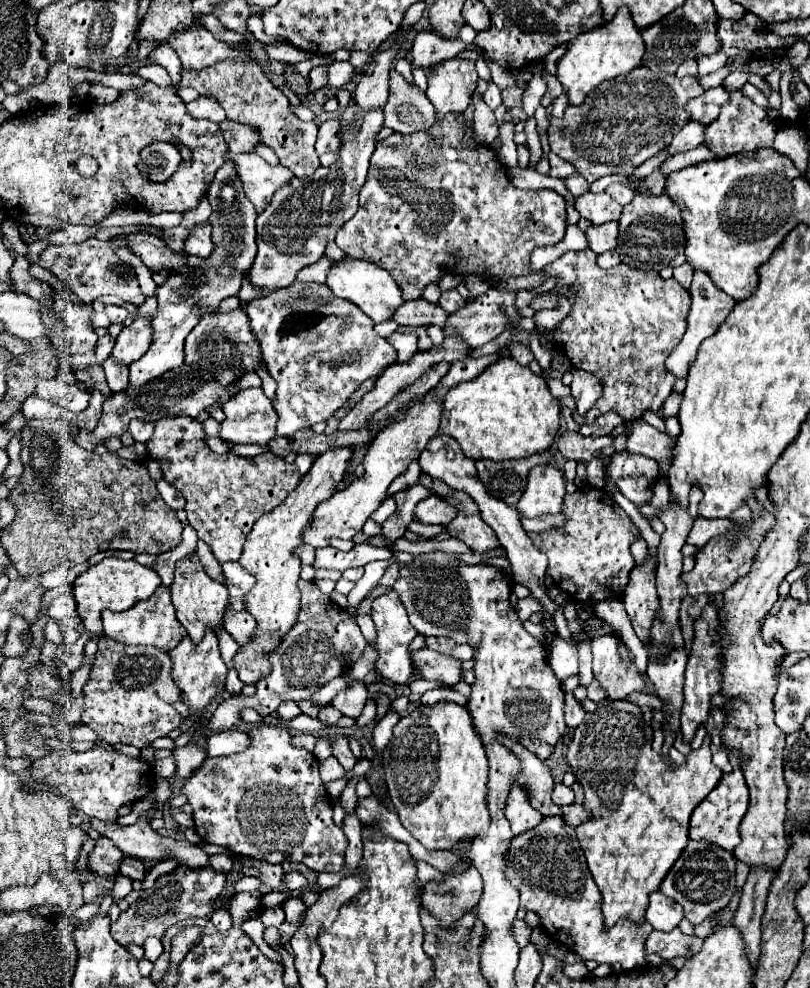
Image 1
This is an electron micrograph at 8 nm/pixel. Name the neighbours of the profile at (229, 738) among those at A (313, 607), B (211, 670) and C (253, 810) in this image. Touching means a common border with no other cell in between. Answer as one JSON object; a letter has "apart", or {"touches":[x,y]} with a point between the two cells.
{"A":{"touches":[224,730]},"B":"apart","C":{"touches":[236,752]}}

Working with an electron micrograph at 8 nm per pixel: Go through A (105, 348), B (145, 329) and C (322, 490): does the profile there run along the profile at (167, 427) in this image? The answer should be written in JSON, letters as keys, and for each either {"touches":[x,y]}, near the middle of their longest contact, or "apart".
{"A":"apart","B":"apart","C":{"touches":[264,514]}}

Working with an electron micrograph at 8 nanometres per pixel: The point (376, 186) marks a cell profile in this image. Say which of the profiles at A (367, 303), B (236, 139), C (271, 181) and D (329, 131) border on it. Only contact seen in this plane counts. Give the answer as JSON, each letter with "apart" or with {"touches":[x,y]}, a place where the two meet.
{"A":{"touches":[385,270]},"B":"apart","C":"apart","D":"apart"}

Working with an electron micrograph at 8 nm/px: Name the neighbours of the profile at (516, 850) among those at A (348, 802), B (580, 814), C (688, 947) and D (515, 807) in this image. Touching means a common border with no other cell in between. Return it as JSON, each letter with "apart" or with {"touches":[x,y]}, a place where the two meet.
{"A":"apart","B":{"touches":[566,823]},"C":{"touches":[645,942]},"D":{"touches":[531,829]}}

